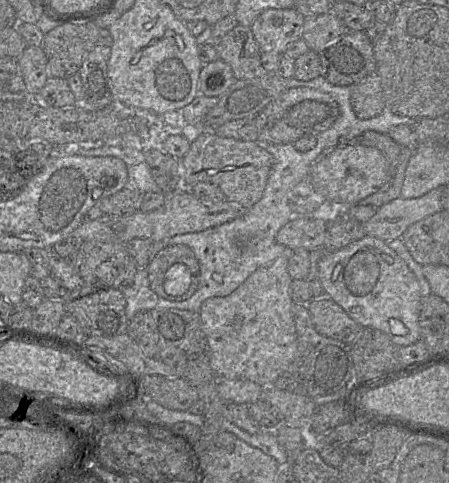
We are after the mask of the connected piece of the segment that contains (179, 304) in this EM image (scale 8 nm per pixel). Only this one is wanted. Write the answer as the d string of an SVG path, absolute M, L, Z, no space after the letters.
M318 76L310 81L301 81L295 77L284 80L284 90L295 87L314 88L331 95L340 106L338 119L328 130L317 136L317 145L308 152L299 152L293 144L264 145L273 158L271 172L263 196L243 216L201 232L186 233L161 241L153 241L151 259L166 246L176 244L188 246L199 262L199 287L187 300L169 301L158 296L150 288L147 269L139 268L132 286L122 291L126 299L125 314L129 321L142 310L180 309L199 312L205 300L213 297L225 297L234 292L252 273L288 253L289 249L277 242L277 234L294 217L290 208L290 200L298 193L298 185L309 180L310 170L319 159L323 159L333 152L340 143L362 137L360 135L365 131L390 132L396 126L412 125L415 121L406 116L396 115L386 107L374 118L360 119L351 106L352 87L335 86L323 76Z

